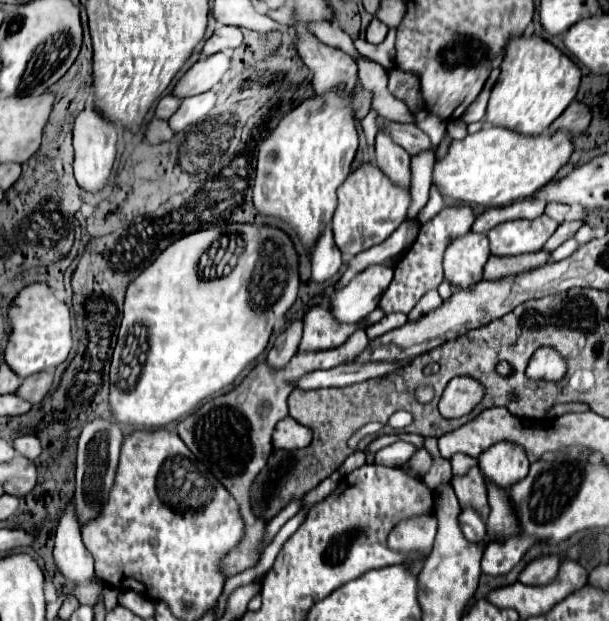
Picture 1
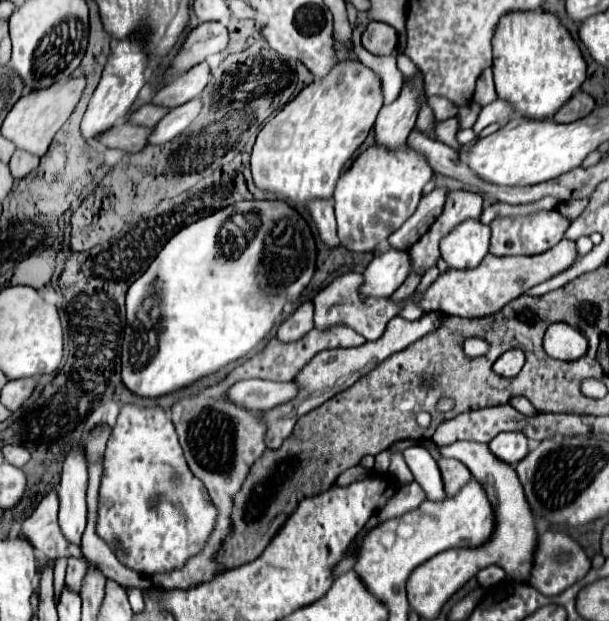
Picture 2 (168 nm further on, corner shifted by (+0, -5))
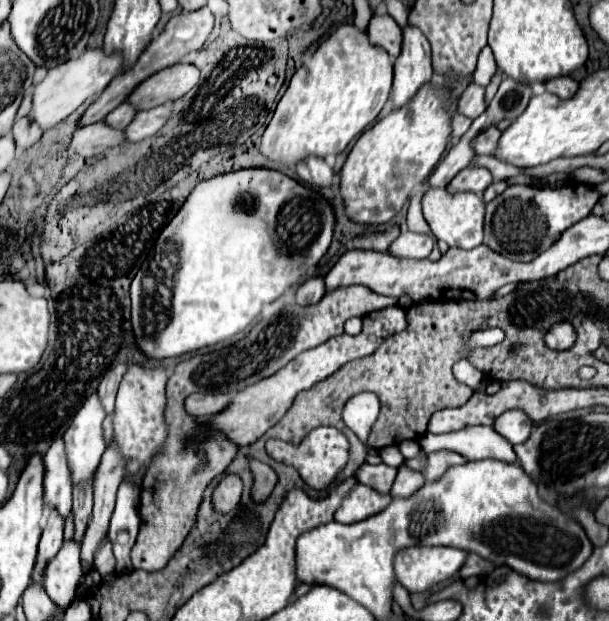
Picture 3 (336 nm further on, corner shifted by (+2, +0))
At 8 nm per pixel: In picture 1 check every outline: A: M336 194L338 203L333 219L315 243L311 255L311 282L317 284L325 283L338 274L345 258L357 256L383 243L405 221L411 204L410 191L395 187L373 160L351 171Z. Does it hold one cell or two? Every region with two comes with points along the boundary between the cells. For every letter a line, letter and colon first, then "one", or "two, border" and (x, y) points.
A: two, border (330, 225), (335, 247), (344, 258)

